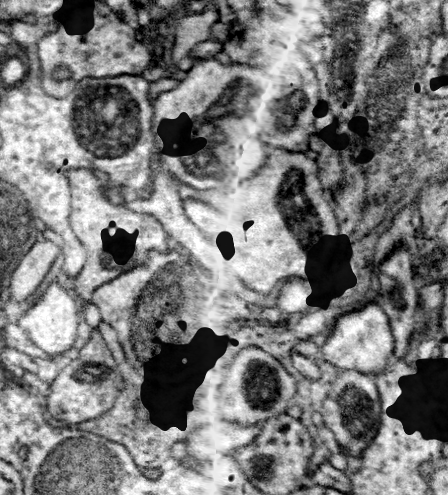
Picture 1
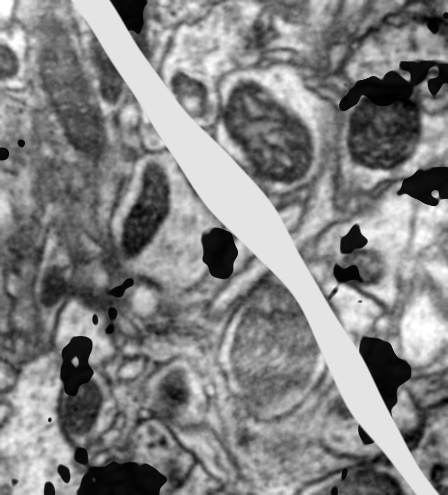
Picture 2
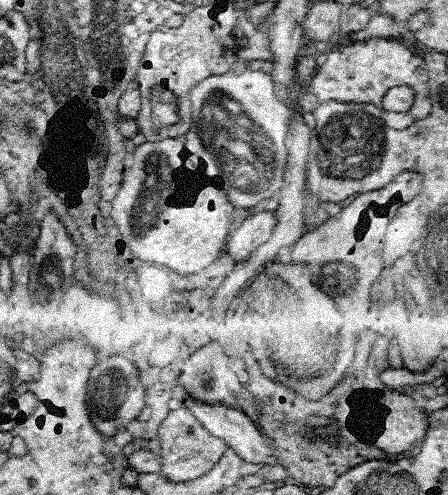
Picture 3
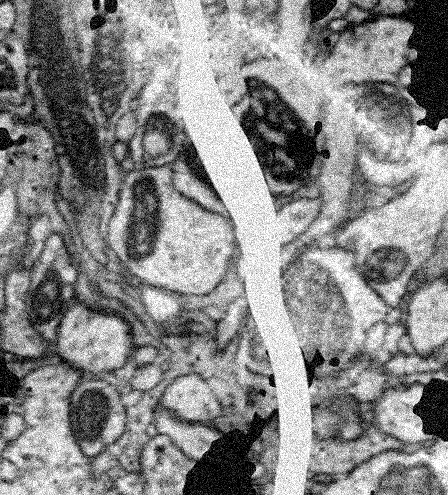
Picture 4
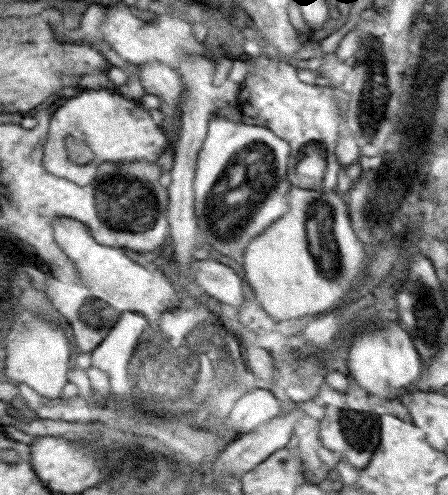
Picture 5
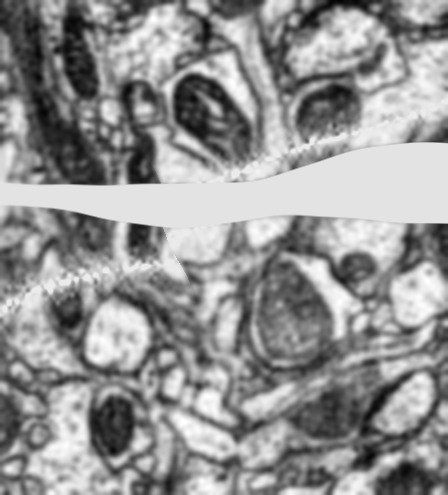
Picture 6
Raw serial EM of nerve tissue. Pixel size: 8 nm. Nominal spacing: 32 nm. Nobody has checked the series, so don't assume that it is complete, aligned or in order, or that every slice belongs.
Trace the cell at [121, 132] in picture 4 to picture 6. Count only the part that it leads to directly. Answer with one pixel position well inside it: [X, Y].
[111, 109]

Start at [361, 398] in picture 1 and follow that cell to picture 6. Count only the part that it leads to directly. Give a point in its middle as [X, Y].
[121, 427]

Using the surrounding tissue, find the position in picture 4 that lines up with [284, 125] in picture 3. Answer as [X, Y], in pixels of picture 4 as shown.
[322, 113]

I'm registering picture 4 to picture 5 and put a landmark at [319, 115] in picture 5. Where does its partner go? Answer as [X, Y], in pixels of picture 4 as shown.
[161, 87]

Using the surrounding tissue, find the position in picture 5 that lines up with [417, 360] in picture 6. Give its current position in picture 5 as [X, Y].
[45, 426]

